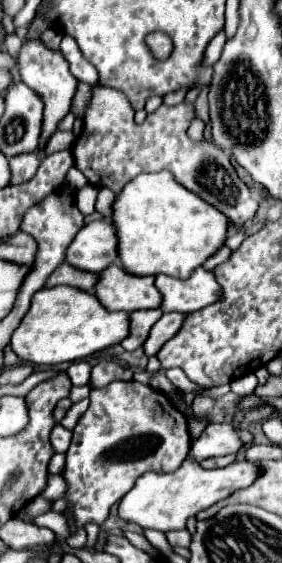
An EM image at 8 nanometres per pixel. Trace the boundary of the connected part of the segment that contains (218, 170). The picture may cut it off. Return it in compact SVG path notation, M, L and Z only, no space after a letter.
M98 86L92 90L92 102L84 118L84 132L72 148L76 160L74 166L84 172L90 184L94 172L94 186L108 186L116 194L124 188L124 184L142 172L170 170L180 184L218 208L230 220L230 224L242 226L246 220L256 216L258 204L248 186L238 178L228 154L214 144L194 144L188 138L186 130L194 118L194 104L182 102L172 108L160 106L156 112L148 114L142 124L136 124L132 118L132 106L124 92Z

